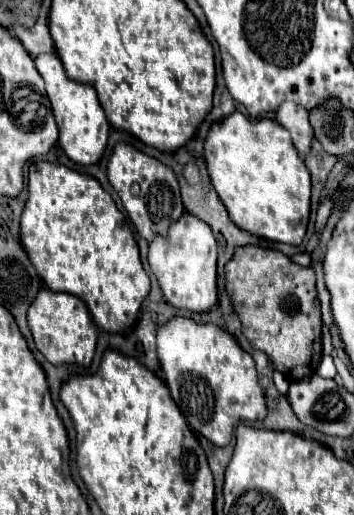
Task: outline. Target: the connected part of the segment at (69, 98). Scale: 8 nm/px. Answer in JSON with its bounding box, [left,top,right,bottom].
[35,53,109,165]

